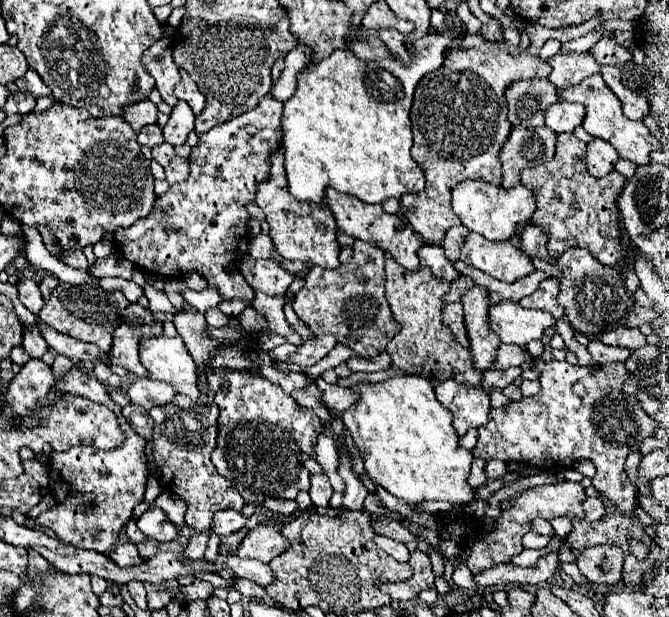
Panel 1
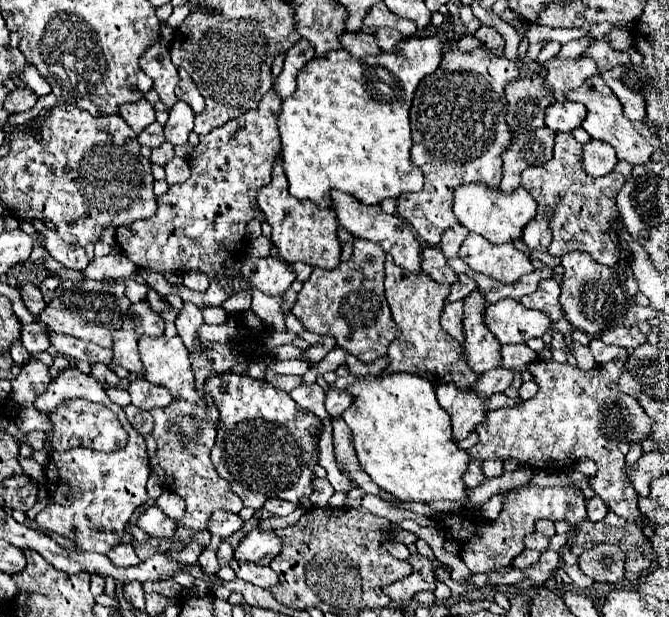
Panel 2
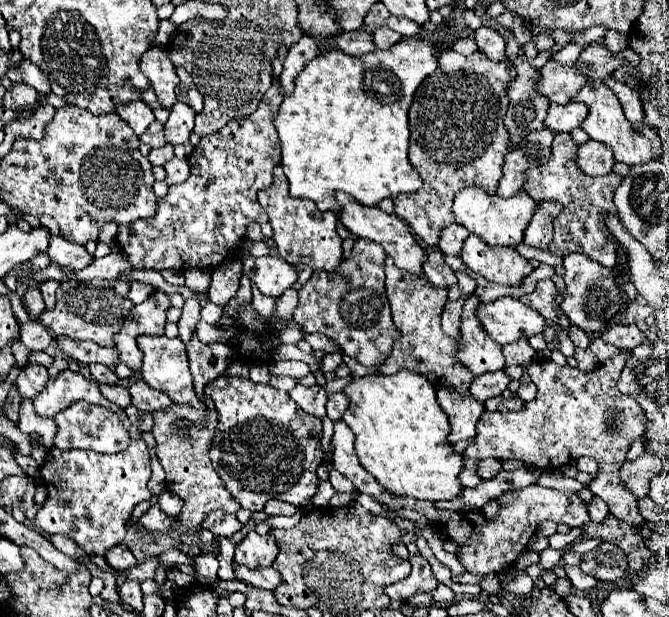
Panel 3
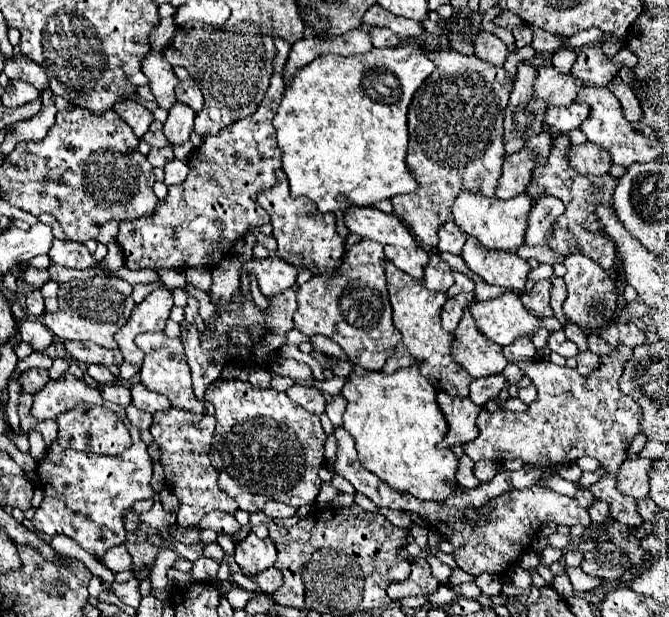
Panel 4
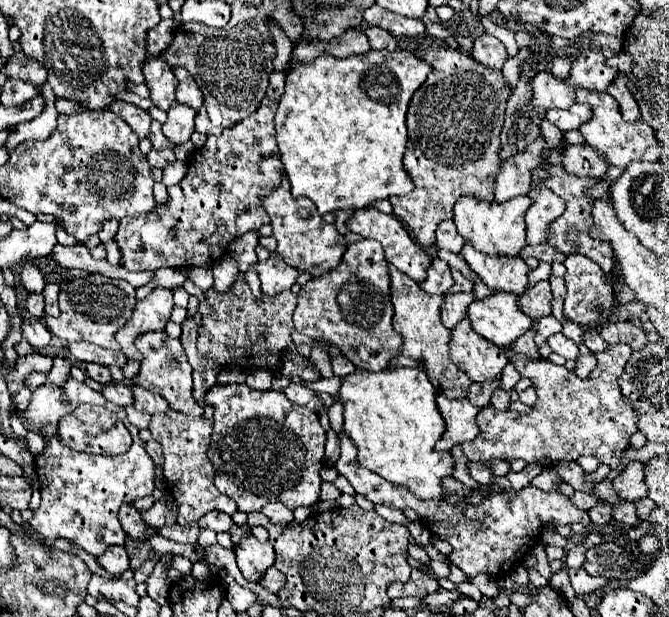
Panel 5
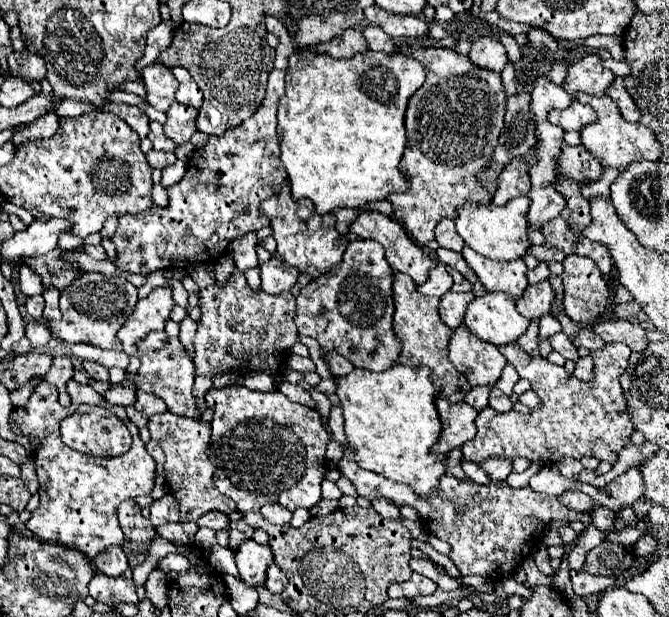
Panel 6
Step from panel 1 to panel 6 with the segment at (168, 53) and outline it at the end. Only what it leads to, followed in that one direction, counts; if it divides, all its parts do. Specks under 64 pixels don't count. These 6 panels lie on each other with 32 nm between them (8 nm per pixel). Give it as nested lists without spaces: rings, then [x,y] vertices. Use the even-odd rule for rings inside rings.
[[[156,60],[142,70],[142,78],[144,78],[144,86],[148,90],[148,102],[156,110],[166,112],[170,108],[170,104],[174,102],[174,92],[178,88],[178,80],[170,72],[170,68]]]

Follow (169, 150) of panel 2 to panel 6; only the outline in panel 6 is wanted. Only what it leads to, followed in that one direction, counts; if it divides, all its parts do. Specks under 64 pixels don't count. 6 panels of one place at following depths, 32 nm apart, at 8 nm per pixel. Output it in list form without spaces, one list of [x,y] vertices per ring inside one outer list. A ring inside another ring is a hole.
[[[150,150],[148,154],[146,154],[146,160],[148,160],[148,164],[152,166],[152,168],[164,168],[164,166],[168,166],[168,164],[174,164],[176,162],[176,156],[174,156],[174,152],[164,152],[164,150]]]

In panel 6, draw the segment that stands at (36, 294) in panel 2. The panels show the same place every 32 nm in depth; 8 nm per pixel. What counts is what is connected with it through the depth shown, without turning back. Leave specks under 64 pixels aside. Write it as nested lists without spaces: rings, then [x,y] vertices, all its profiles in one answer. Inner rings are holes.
[[[40,294],[26,298],[26,312],[32,318],[42,318],[42,310],[44,310],[44,298]]]

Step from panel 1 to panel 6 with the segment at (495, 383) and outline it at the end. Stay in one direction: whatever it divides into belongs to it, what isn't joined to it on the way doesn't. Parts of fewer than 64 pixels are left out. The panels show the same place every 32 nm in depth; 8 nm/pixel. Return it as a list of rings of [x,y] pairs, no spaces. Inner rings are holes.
[[[474,386],[468,396],[464,398],[468,404],[472,404],[476,410],[482,410],[488,406],[488,396],[490,396],[490,386]]]

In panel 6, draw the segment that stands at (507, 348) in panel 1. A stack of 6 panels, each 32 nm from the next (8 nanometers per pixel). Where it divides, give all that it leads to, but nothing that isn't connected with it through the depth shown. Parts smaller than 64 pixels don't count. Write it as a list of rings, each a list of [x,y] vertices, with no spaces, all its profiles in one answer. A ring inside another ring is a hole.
[[[534,320],[534,322],[530,322],[528,330],[518,338],[518,346],[520,346],[526,354],[532,354],[532,358],[540,356],[540,354],[538,354],[538,342],[536,342],[536,338],[538,338],[538,322]]]

